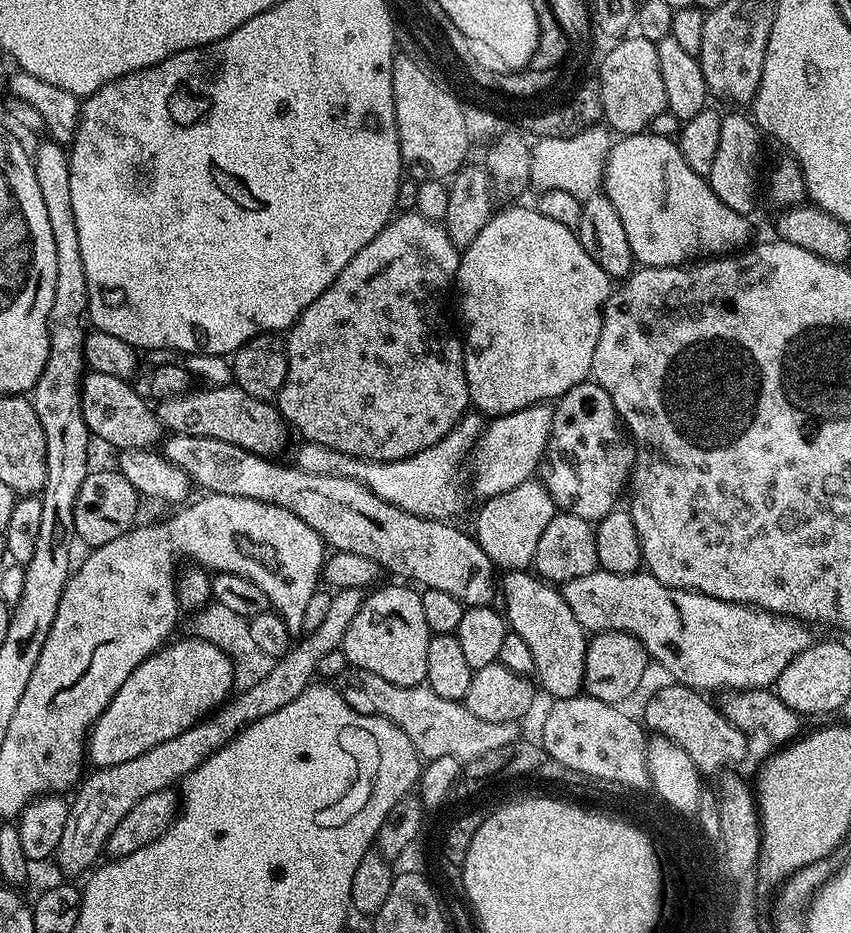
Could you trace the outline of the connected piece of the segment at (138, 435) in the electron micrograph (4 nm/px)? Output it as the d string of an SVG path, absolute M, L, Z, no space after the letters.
M89 371L80 386L80 405L89 433L95 439L97 436L98 439L105 440L115 450L151 449L161 443L162 425L153 405L140 397L128 380Z

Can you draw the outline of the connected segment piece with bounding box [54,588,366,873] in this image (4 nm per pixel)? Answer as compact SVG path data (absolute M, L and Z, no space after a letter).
M363 588L339 589L330 602L326 622L322 622L318 630L297 639L288 653L275 661L270 674L262 682L244 691L237 691L223 707L196 727L146 750L146 754L138 754L138 758L130 758L130 762L96 768L93 776L89 775L75 789L76 797L71 797L66 831L62 833L62 842L58 842L54 857L55 863L60 863L61 870L87 873L97 863L95 860L105 855L110 834L114 834L114 826L118 826L118 822L122 822L122 818L126 818L129 810L139 800L146 798L146 794L163 792L179 785L185 776L206 762L210 754L230 743L248 724L258 722L258 718L266 718L266 714L274 714L282 710L282 706L294 702L294 698L298 698L298 694L302 694L302 690L309 688L317 679L319 660L325 654L330 654L330 650L343 645L346 630L350 630L350 622L354 622L354 614L358 614L364 604L365 595Z

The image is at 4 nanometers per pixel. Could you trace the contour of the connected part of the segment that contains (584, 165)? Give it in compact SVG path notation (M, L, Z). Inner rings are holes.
M593 126L581 128L571 135L537 139L531 145L532 179L540 190L567 190L580 201L587 196L597 195L604 183L604 167L608 152L612 149L614 136L607 127Z

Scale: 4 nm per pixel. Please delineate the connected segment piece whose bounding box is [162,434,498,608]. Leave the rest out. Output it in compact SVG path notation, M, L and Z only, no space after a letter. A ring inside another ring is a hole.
M168 434L162 440L163 455L179 469L184 470L192 482L198 483L204 487L205 493L211 494L230 494L231 496L241 496L242 498L254 498L262 502L270 502L282 506L282 510L290 510L294 514L298 514L298 518L302 518L302 522L306 522L306 526L310 526L310 530L317 532L325 545L329 549L337 552L349 552L350 554L363 554L365 558L374 558L374 562L378 562L381 569L397 572L405 581L411 582L413 585L419 586L421 589L429 588L430 590L442 590L445 594L451 594L454 598L458 598L458 602L462 602L469 608L483 608L493 603L492 599L498 596L498 580L492 577L494 573L494 565L492 559L482 550L480 543L476 541L475 535L463 532L460 528L455 528L455 523L447 520L431 520L430 518L422 518L418 514L410 514L406 510L402 510L398 506L394 506L390 502L386 502L382 498L378 498L378 494L374 494L374 490L367 488L362 482L358 482L354 478L342 478L341 476L331 476L330 474L310 474L303 472L302 469L289 464L275 464L275 459L266 456L256 456L252 452L242 450L238 446L234 446L230 442L218 442L218 438L210 438L209 436L195 436L194 434Z

